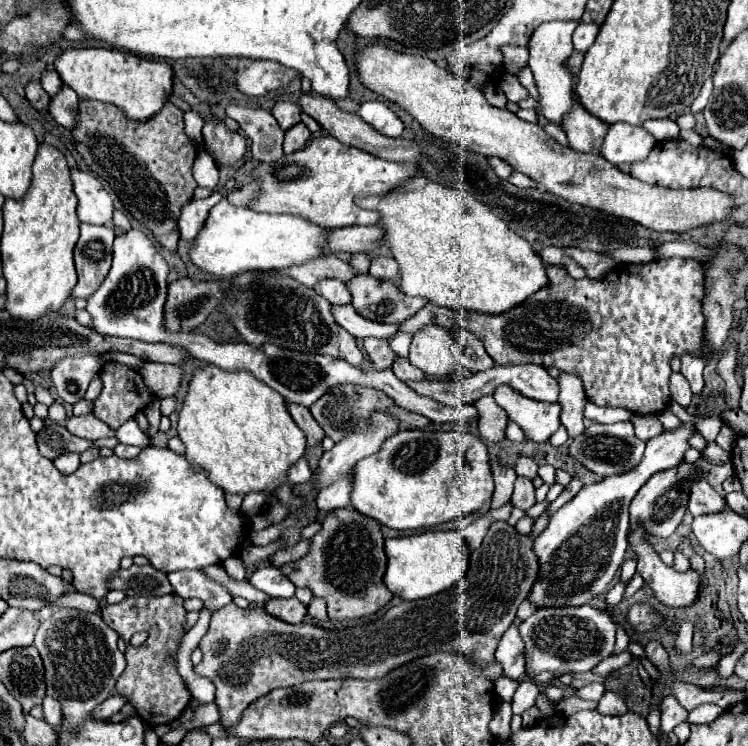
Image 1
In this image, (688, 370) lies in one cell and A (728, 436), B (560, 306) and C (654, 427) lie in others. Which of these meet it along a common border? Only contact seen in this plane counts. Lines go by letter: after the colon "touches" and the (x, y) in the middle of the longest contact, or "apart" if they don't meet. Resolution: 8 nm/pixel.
A: apart
B: touches (690, 354)
C: apart

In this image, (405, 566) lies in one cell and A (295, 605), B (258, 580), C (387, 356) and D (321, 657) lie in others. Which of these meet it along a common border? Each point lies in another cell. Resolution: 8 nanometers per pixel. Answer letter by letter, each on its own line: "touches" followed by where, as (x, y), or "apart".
A: apart
B: apart
C: apart
D: touches (430, 596)

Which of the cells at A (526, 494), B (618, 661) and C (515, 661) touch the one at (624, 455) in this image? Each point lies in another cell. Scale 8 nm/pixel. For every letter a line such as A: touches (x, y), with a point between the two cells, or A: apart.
A: apart
B: apart
C: apart

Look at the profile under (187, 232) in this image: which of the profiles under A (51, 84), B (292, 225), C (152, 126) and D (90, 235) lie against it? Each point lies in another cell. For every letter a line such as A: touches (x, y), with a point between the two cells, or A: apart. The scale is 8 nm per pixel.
A: apart
B: touches (206, 217)
C: touches (179, 216)
D: apart

